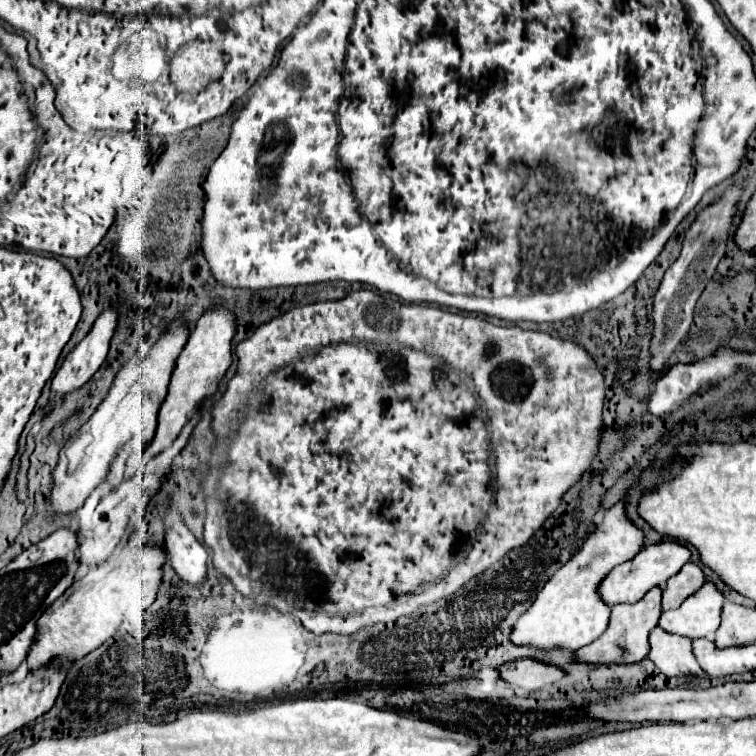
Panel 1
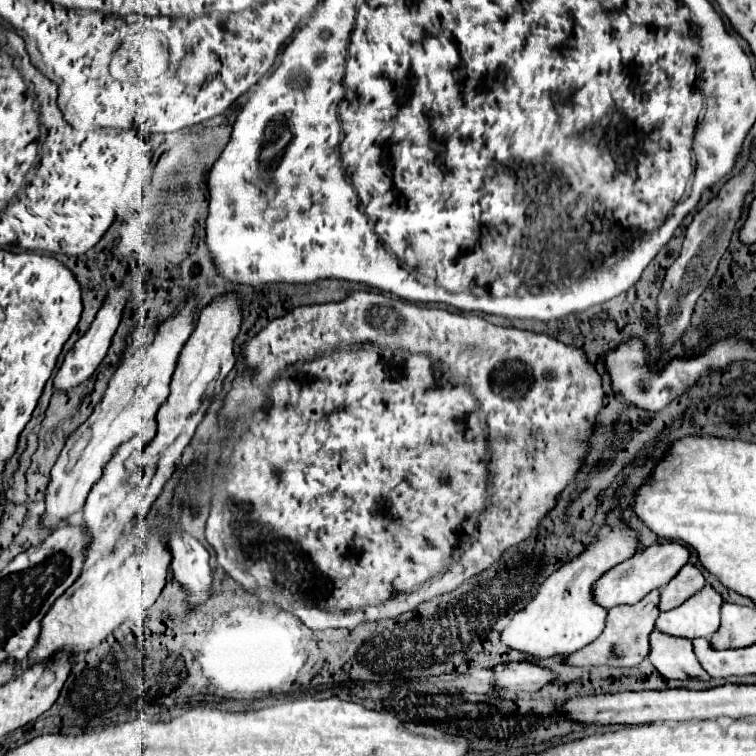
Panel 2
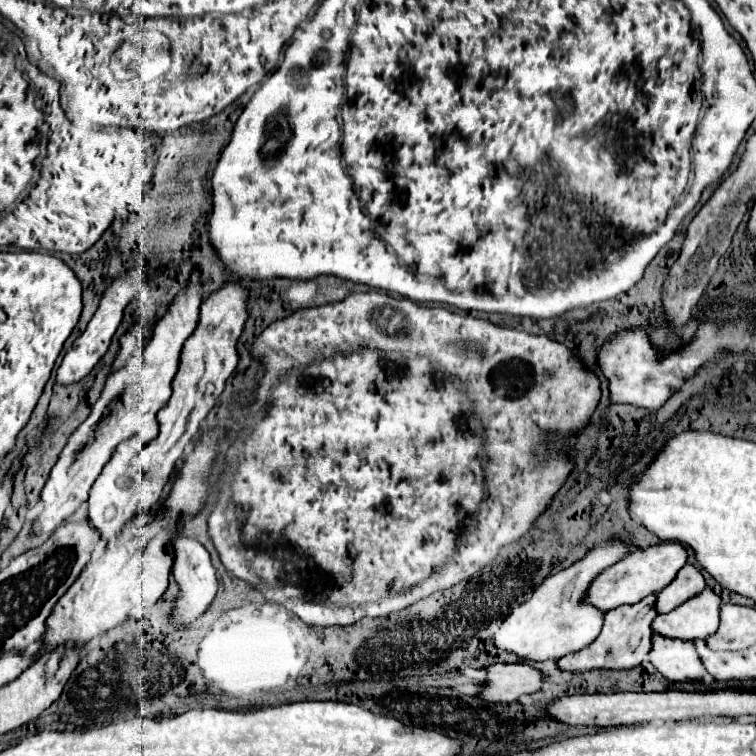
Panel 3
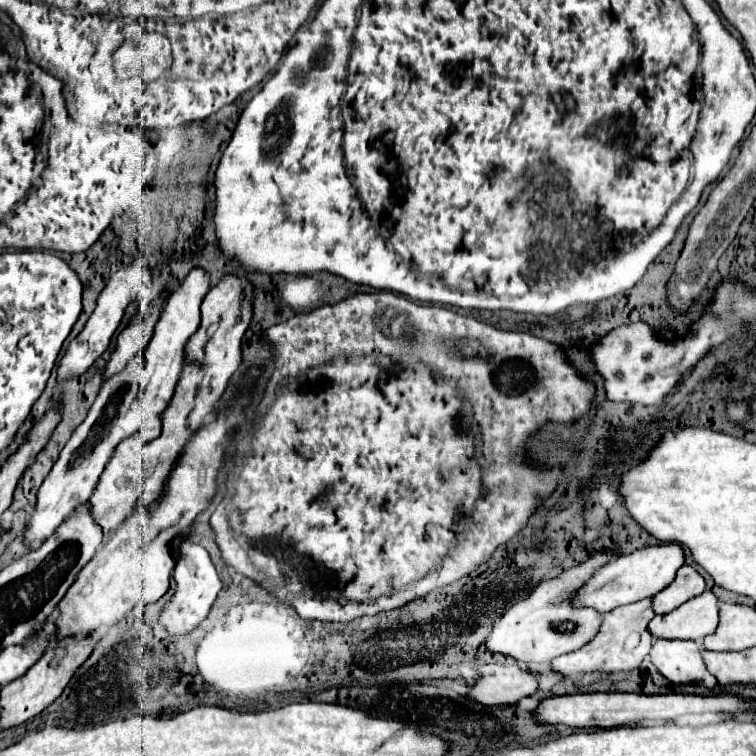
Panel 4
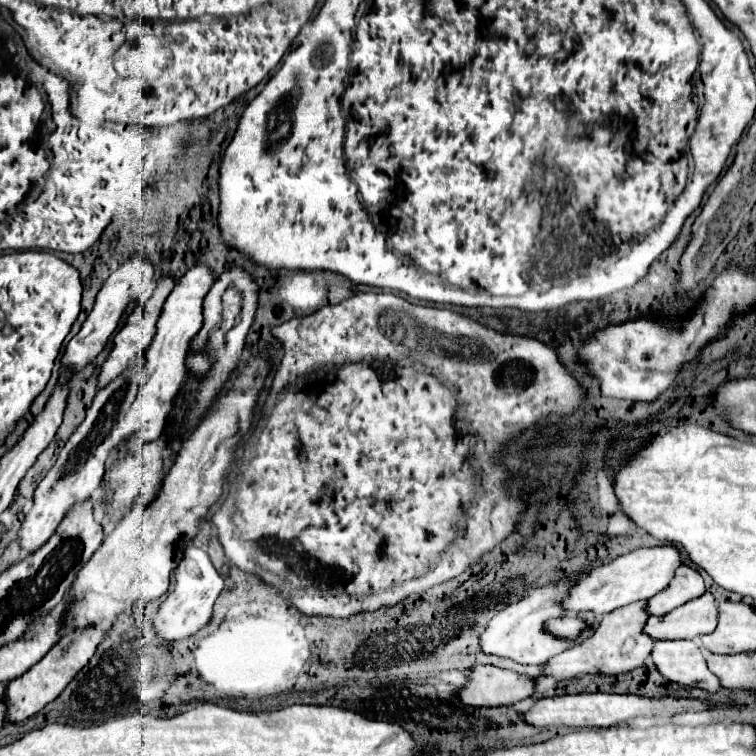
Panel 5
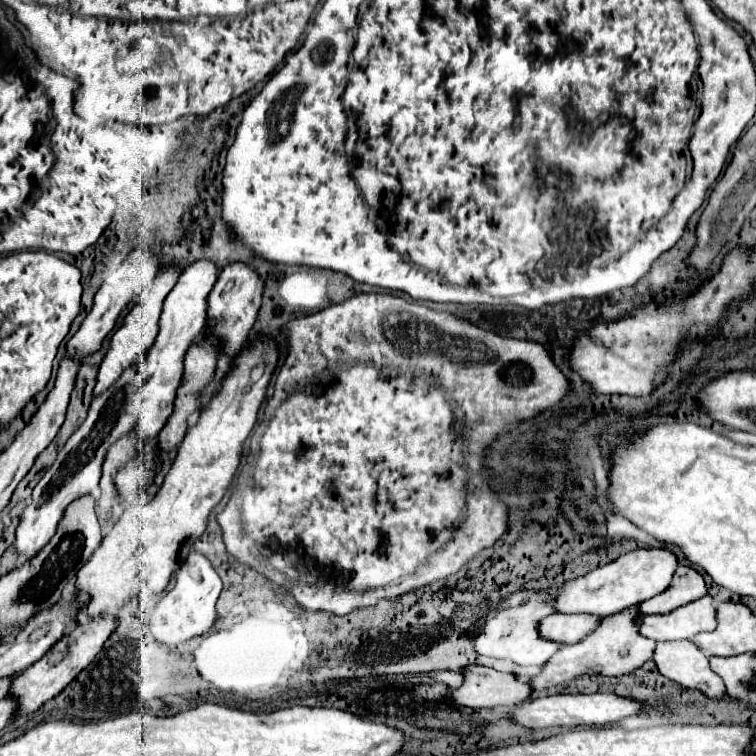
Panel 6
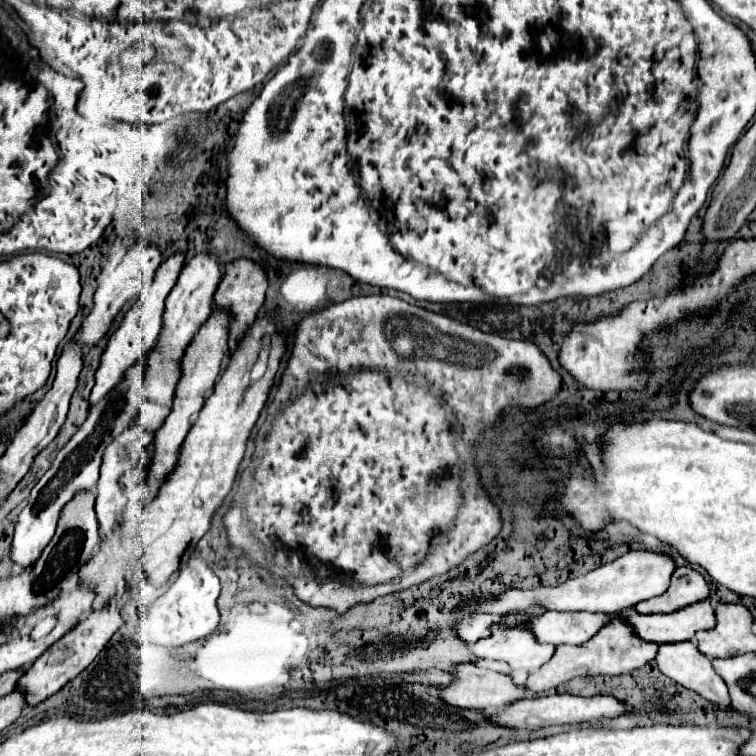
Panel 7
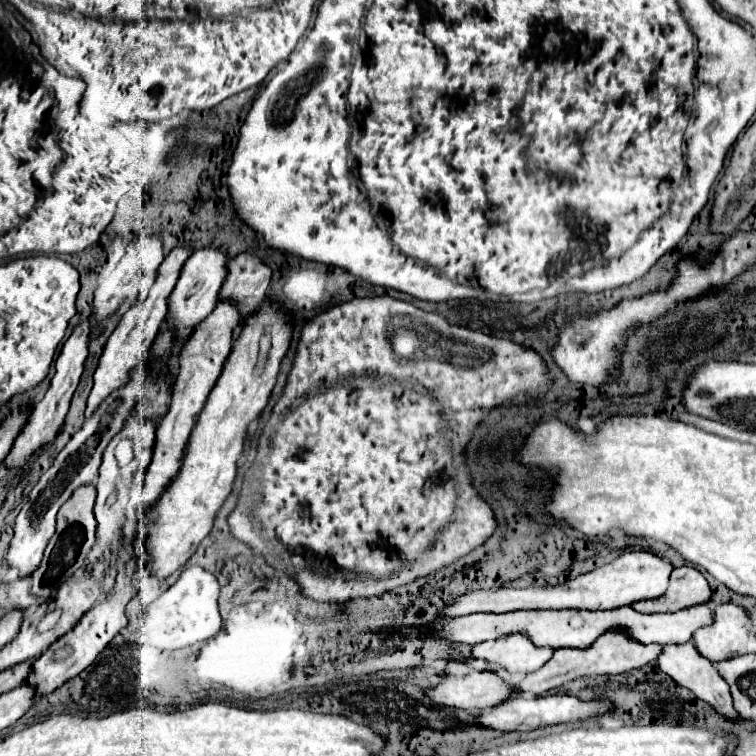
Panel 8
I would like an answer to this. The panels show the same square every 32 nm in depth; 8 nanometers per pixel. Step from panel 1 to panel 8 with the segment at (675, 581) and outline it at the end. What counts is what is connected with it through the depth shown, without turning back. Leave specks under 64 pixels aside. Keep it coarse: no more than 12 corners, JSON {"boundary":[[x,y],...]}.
{"boundary":[[674,568],[666,594],[640,600],[642,614],[676,612],[710,600],[696,568]]}

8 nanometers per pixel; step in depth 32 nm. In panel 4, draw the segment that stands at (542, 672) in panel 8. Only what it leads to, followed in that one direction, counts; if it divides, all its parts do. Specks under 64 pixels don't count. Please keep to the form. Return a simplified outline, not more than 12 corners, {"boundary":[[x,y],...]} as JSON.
{"boundary":[[652,598],[606,612],[596,638],[554,658],[564,676],[638,668]]}

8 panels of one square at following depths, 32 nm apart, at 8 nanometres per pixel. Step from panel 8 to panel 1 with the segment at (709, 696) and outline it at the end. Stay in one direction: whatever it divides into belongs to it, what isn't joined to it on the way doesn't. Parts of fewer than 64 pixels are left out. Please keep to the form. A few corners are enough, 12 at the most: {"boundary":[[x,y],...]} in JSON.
{"boundary":[[650,632],[648,658],[666,676],[700,674],[692,640]]}

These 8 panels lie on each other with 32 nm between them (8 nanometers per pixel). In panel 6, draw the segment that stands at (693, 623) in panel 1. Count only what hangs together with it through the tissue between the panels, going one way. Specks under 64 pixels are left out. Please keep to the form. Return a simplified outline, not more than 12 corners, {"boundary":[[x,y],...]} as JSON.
{"boundary":[[710,594],[664,616],[642,616],[652,640],[694,640],[712,632]]}

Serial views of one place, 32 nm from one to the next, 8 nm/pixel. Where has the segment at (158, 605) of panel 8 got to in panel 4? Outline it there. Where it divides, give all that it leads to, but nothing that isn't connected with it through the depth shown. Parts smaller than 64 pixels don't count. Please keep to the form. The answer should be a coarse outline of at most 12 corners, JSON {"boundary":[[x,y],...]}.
{"boundary":[[178,546],[176,594],[160,624],[186,634],[206,618],[222,588],[210,554]]}

